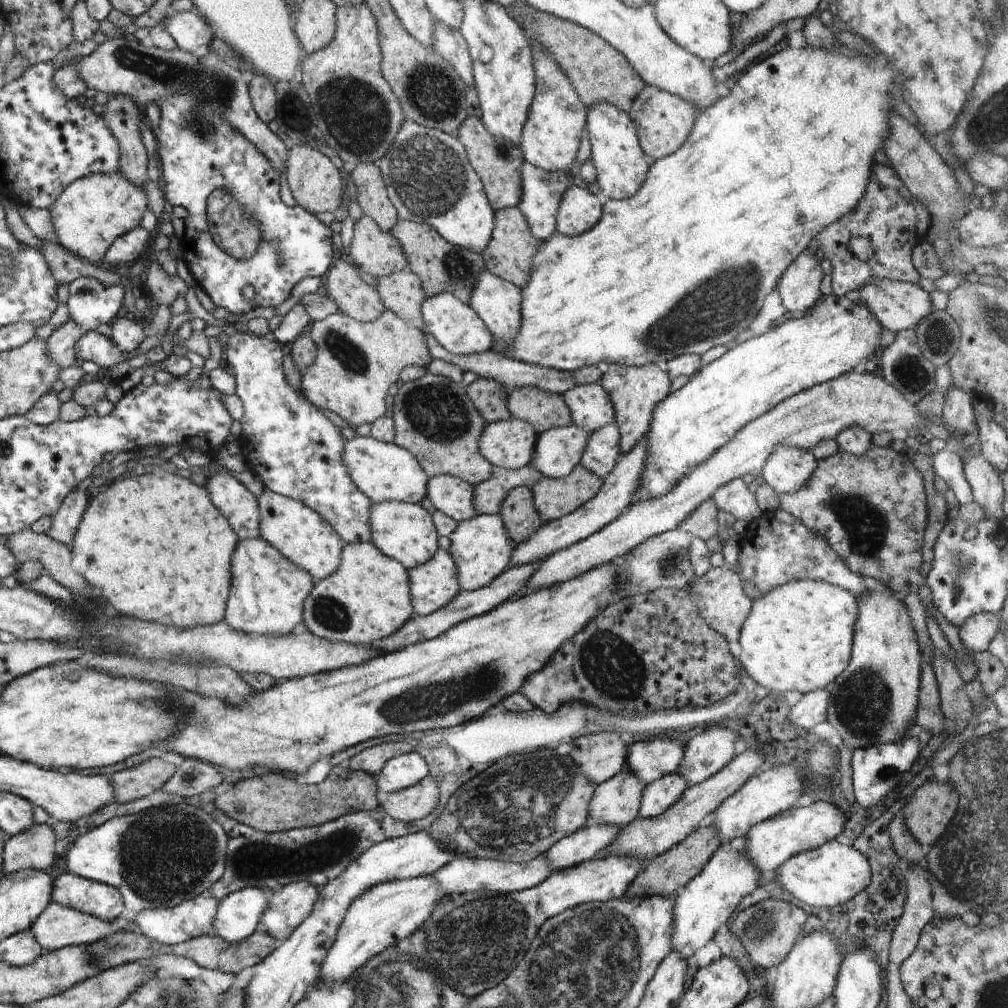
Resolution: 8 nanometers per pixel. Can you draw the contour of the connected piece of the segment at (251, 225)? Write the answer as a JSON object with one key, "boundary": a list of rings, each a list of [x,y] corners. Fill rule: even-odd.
{"boundary":[[[217,187],[207,199],[207,222],[209,234],[220,251],[242,261],[256,254],[262,237],[259,221],[237,202],[226,187]]]}

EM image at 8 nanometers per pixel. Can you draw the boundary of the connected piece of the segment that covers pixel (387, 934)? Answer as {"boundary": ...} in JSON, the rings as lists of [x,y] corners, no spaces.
{"boundary":[[[430,875],[387,881],[359,895],[350,904],[334,945],[322,962],[320,979],[332,986],[350,980],[370,958],[410,937],[430,917],[443,895],[446,892],[436,887]]]}

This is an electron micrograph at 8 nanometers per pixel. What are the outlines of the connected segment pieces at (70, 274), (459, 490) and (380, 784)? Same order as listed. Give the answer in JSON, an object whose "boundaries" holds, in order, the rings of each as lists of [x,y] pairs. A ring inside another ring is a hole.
{"boundaries":[[[[43,241],[41,252],[45,256],[46,263],[52,270],[53,278],[58,285],[70,285],[74,280],[81,277],[96,278],[102,285],[113,286],[118,283],[119,275],[112,270],[99,265],[89,264],[87,261],[72,255],[58,242]]],[[[449,475],[431,477],[427,498],[435,510],[446,514],[457,524],[477,516],[474,507],[474,487],[468,482]]],[[[411,751],[410,753],[403,753],[388,760],[382,768],[382,771],[374,776],[376,787],[381,792],[386,794],[409,788],[418,782],[421,782],[426,776],[429,776],[429,769],[424,761],[424,758],[419,753]]]]}

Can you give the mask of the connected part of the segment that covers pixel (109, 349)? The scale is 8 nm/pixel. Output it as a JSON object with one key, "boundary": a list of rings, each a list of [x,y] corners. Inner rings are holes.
{"boundary":[[[98,331],[86,332],[74,346],[76,360],[94,362],[106,370],[119,362],[123,362],[123,353],[113,344],[112,340]]]}

